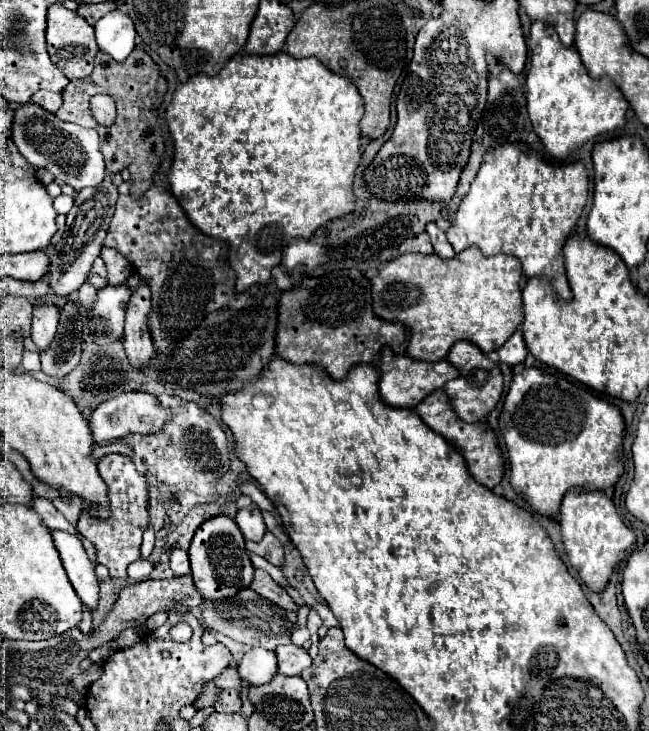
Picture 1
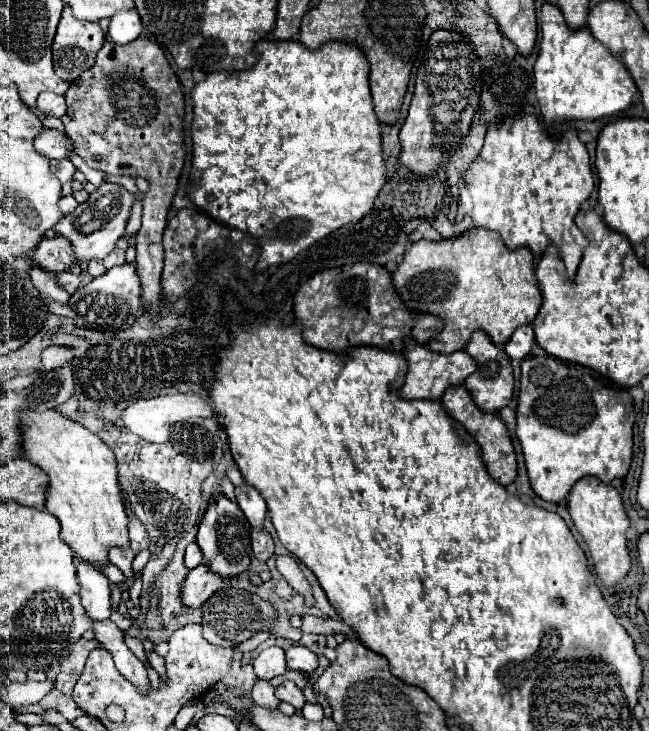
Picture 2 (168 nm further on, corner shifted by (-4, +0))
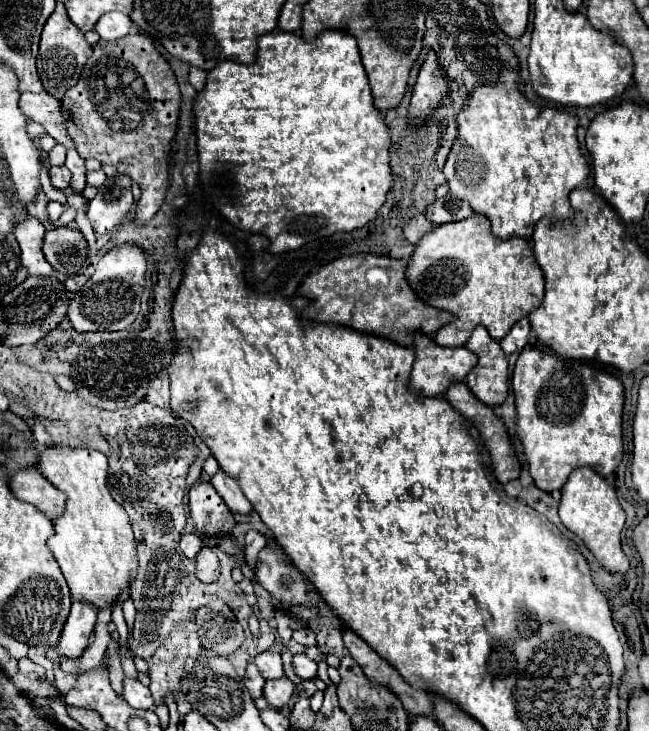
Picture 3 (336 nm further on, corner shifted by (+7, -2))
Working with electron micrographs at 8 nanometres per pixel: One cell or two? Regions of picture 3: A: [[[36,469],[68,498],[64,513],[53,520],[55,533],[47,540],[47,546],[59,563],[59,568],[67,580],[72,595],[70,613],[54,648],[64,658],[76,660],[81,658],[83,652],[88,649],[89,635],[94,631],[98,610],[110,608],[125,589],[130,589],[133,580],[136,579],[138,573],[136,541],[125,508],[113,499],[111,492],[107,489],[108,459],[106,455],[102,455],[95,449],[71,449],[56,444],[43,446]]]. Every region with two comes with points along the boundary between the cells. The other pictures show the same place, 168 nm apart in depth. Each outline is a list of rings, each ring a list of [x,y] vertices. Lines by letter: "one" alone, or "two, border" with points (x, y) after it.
A: two, border (72, 602), (88, 602), (97, 610)

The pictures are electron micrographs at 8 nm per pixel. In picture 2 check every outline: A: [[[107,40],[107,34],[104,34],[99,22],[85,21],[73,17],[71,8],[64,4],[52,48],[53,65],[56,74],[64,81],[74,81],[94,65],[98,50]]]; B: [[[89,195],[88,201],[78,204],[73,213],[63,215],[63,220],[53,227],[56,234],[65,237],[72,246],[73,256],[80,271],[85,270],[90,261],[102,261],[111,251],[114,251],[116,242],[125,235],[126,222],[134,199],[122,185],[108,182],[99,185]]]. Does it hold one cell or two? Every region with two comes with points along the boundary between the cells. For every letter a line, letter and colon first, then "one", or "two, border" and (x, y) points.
A: one
B: one

